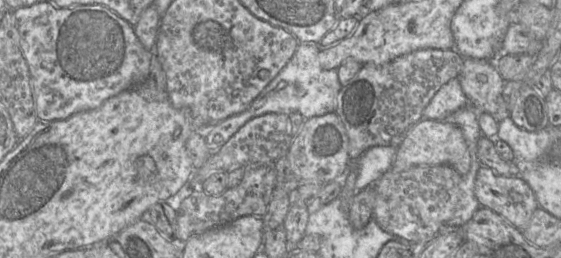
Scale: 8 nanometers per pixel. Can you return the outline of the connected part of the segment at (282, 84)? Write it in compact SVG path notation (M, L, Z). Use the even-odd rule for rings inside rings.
M300 42L290 61L247 110L210 126L204 136L210 153L218 151L246 122L265 114L298 112L307 120L335 112L342 85L338 79L338 69L321 68L318 59L320 49L318 43Z

